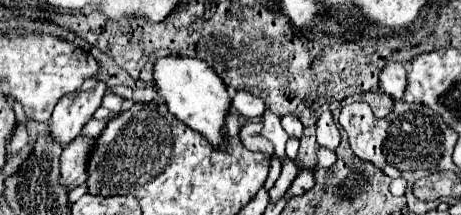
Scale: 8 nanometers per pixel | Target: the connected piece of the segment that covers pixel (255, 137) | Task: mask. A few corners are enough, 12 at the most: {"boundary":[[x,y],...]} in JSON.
{"boundary":[[245,124],[241,142],[249,150],[273,154],[273,144],[261,134],[263,124]]}

